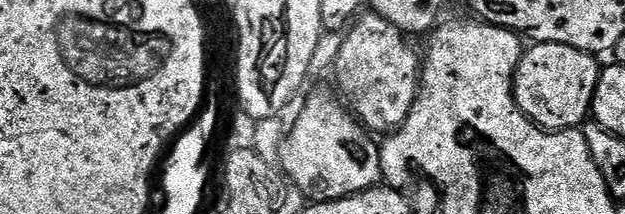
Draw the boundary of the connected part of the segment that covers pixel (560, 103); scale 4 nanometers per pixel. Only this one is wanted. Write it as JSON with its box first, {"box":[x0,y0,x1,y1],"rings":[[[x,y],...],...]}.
{"box":[515,42,601,131],"rings":[[[536,42],[524,49],[523,58],[515,70],[515,102],[527,119],[545,131],[582,127],[591,114],[600,69],[601,62],[596,55],[565,44]]]}

